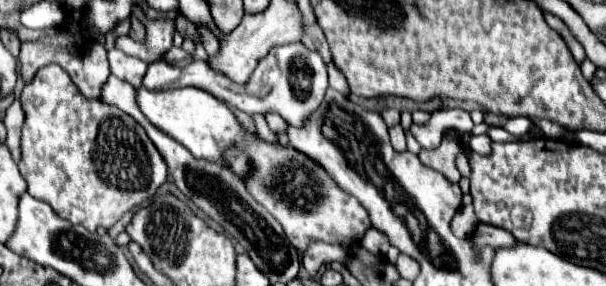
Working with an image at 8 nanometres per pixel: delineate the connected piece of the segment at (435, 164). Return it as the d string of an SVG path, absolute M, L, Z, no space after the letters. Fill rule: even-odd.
M444 139L438 149L430 151L430 153L420 151L418 153L418 159L424 165L428 165L430 169L442 173L450 183L456 183L456 179L460 177L458 171L456 171L456 165L454 165L454 159L456 159L458 153L468 153L468 149L462 147L462 145L458 145L458 143L454 143L454 141Z

